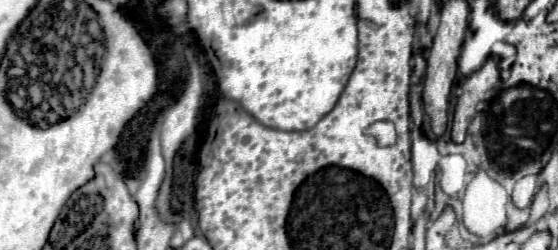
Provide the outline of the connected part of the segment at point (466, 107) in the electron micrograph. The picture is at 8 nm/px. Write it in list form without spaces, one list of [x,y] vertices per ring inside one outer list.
[[[488,59],[482,69],[472,73],[466,83],[462,85],[462,95],[454,109],[454,121],[452,121],[452,141],[462,143],[466,139],[468,125],[476,113],[476,105],[484,99],[484,95],[496,87],[500,81],[500,71],[494,59]]]

